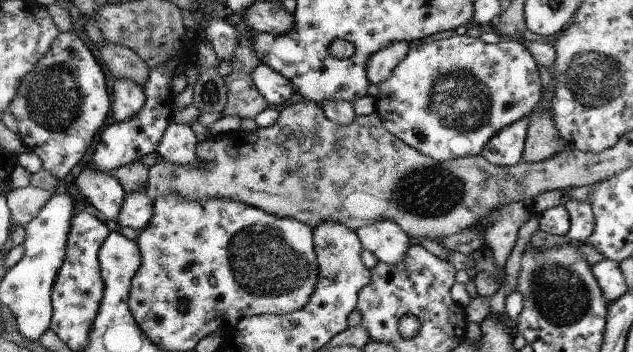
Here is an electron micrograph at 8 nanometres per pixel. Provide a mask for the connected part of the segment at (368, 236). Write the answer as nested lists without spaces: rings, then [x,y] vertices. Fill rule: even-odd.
[[[377,220],[356,230],[364,250],[369,250],[378,262],[399,264],[411,246],[411,238],[391,220]]]

